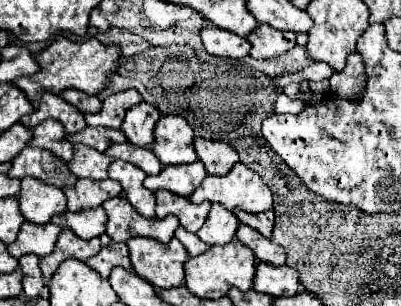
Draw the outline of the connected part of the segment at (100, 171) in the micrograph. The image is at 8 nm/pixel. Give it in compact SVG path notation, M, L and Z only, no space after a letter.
M83 144L73 146L73 158L67 162L67 168L75 172L77 178L89 178L89 180L105 180L107 168L111 164L111 156L95 152L95 148L87 148Z

